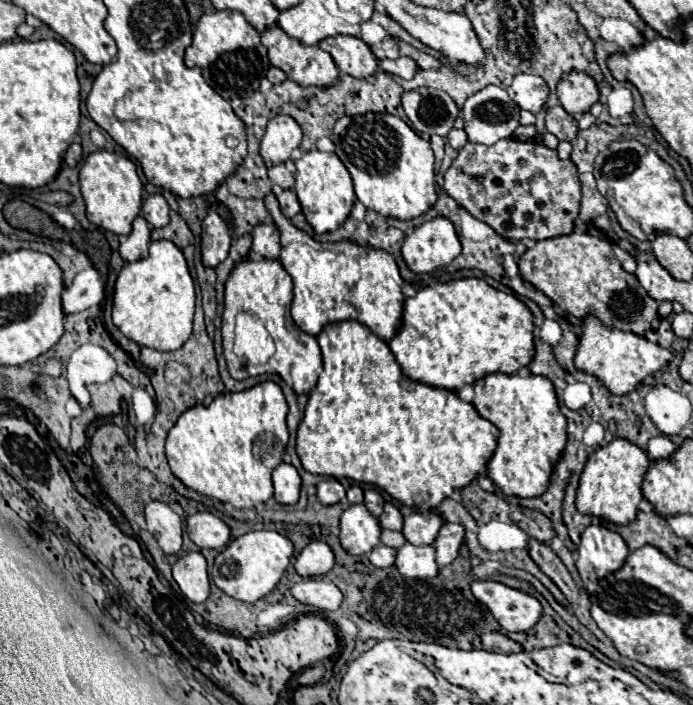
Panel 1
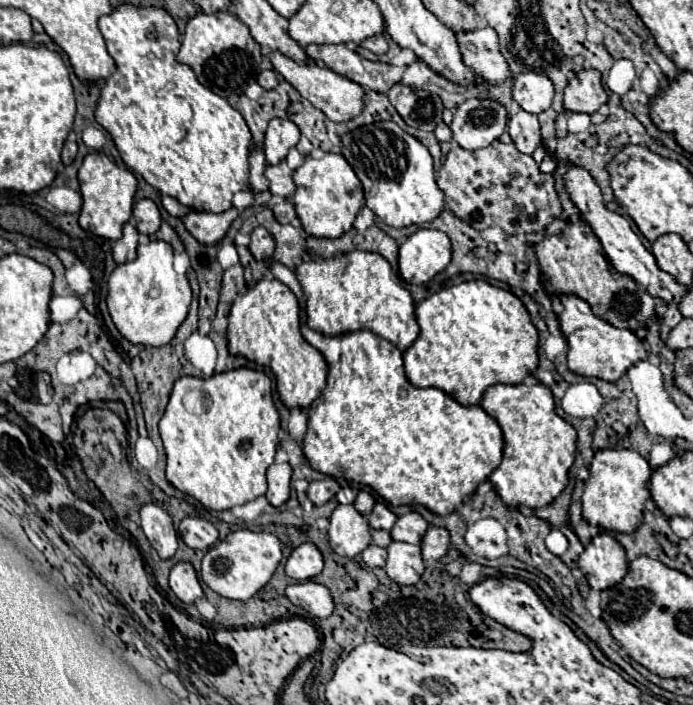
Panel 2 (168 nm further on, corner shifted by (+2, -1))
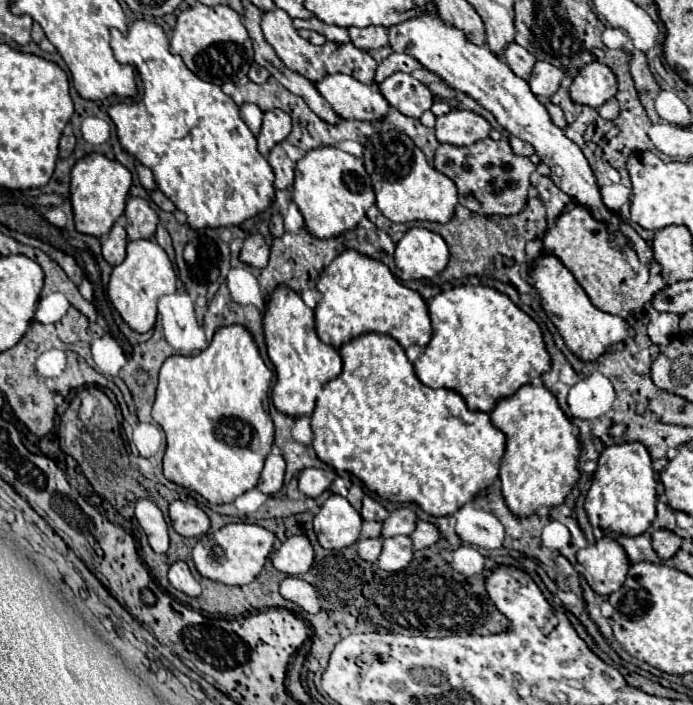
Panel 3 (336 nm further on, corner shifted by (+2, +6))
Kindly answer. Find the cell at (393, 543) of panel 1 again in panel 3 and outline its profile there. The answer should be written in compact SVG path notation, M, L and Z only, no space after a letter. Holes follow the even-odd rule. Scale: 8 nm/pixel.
M364 522L360 538L380 538L380 532L382 532L380 522Z

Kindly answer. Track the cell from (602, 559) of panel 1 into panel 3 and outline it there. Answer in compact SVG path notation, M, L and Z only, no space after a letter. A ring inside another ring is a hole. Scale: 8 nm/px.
M602 538L596 544L580 550L578 562L586 568L586 582L602 598L608 598L624 584L630 568L624 548L610 538Z

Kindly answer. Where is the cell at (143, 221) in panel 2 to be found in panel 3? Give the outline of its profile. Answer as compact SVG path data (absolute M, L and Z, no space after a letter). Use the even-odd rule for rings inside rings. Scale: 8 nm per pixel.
M128 198L126 202L126 234L128 240L140 240L140 238L154 238L158 214L150 208L150 204L142 198Z

